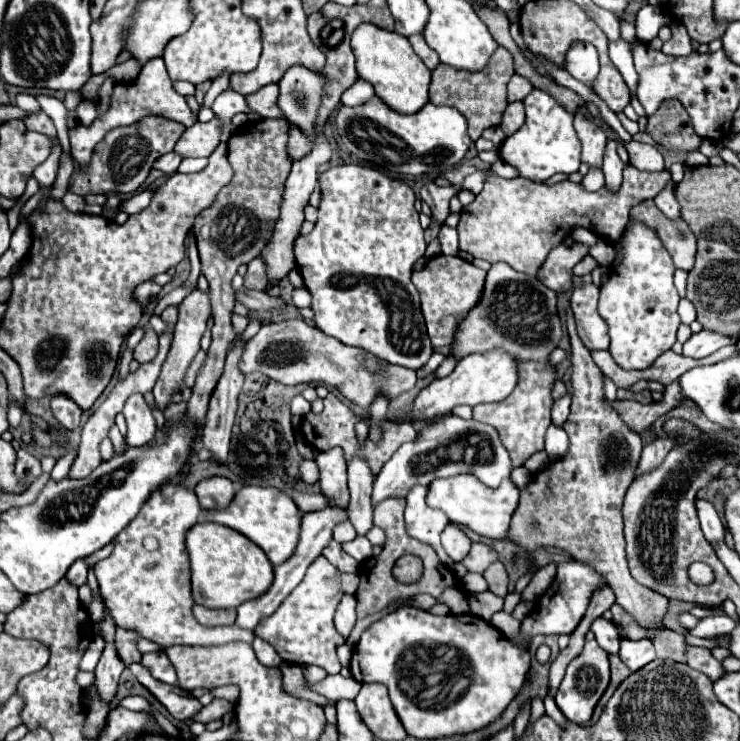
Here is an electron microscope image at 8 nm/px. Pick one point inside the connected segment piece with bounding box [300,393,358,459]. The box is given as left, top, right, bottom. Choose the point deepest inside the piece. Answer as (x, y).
(334, 426)

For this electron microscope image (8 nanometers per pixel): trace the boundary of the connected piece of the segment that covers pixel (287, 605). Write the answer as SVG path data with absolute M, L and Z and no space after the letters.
M316 557L308 567L302 583L280 603L280 607L266 619L262 619L254 633L256 637L270 643L276 653L296 665L318 665L324 667L330 675L340 673L340 661L336 647L344 639L334 629L334 613L342 599L342 573L324 557Z

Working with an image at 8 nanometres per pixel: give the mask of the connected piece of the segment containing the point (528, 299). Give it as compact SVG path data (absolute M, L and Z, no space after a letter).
M502 261L490 267L478 303L458 323L454 333L450 357L456 361L468 353L488 353L492 349L506 349L518 361L516 389L500 403L474 407L474 419L498 431L514 467L520 467L530 455L544 449L544 435L550 427L554 403L552 385L556 381L556 369L548 363L548 357L560 339L562 323L556 311L556 291L542 285L536 277L514 271Z

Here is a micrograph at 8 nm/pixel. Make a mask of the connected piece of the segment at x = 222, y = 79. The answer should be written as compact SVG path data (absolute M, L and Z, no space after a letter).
M223 73L218 78L216 78L215 80L213 80L211 82L210 88L204 97L203 107L209 108L213 104L214 99L220 93L222 93L223 91L228 89L228 87L230 86L229 85L229 78L230 78L230 76L228 73Z

